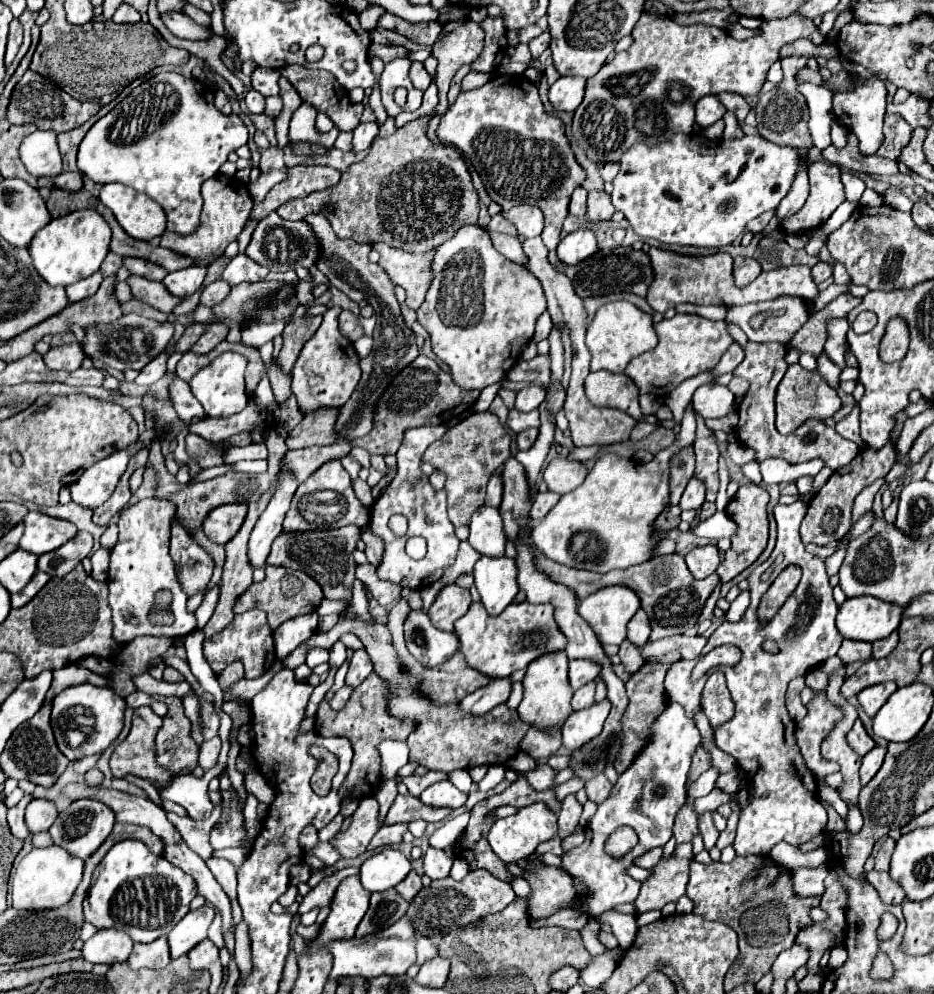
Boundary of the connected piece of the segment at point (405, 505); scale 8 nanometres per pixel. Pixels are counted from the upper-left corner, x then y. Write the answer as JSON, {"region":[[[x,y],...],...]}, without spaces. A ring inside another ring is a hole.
{"region":[[[422,425],[418,429],[408,429],[404,435],[404,441],[396,453],[398,457],[398,473],[392,479],[392,483],[388,485],[388,489],[374,501],[372,505],[372,513],[370,513],[370,525],[368,529],[372,531],[372,535],[380,537],[384,541],[384,553],[382,553],[382,561],[378,565],[378,577],[392,581],[400,587],[408,587],[408,589],[420,589],[422,585],[428,587],[434,581],[438,581],[444,573],[446,567],[450,567],[454,563],[456,551],[458,551],[458,539],[454,535],[454,525],[448,519],[446,513],[446,493],[444,491],[434,491],[428,477],[422,475],[420,471],[420,459],[422,453],[428,449],[430,443],[434,443],[436,439],[440,439],[444,435],[446,427],[444,425]],[[392,515],[404,515],[408,519],[408,533],[404,537],[396,537],[390,529],[388,529],[388,519]],[[418,535],[424,537],[428,543],[428,555],[420,561],[414,561],[406,555],[404,545],[408,541],[408,537]]]}

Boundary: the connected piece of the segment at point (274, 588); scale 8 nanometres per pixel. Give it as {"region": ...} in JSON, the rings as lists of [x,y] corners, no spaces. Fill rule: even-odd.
{"region":[[[266,565],[266,579],[262,583],[252,583],[250,589],[246,593],[242,593],[242,597],[238,597],[238,601],[234,605],[234,613],[242,613],[242,611],[250,611],[250,609],[262,609],[268,615],[268,625],[272,629],[276,629],[288,619],[316,611],[318,603],[322,599],[324,599],[324,593],[322,593],[320,585],[312,577],[308,577],[306,573],[292,571],[286,567]]]}

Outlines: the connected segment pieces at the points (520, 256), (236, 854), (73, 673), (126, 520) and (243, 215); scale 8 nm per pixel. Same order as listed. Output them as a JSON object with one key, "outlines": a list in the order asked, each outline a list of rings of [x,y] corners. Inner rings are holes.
{"outlines":[[[[490,233],[492,237],[492,243],[494,247],[510,261],[518,263],[518,265],[526,265],[526,255],[522,251],[522,245],[516,237],[506,237],[506,235],[496,235],[496,233]]],[[[242,847],[214,850],[213,853],[213,857],[225,858],[227,860],[230,860],[237,868],[236,872],[238,872],[247,856],[248,851],[246,851],[246,849],[242,849]]],[[[66,665],[58,671],[54,671],[54,679],[52,679],[52,687],[46,693],[44,703],[52,703],[52,699],[64,689],[64,687],[72,687],[78,683],[94,683],[94,685],[108,685],[104,681],[104,677],[98,677],[96,673],[92,673],[86,667],[78,667],[78,665]]],[[[144,499],[136,505],[130,505],[120,511],[118,529],[120,537],[114,549],[110,551],[110,569],[108,569],[108,603],[112,609],[112,639],[116,643],[132,641],[138,635],[158,635],[158,637],[182,637],[194,631],[196,617],[186,611],[186,593],[178,585],[174,571],[174,561],[170,557],[170,527],[176,517],[176,505],[162,499]],[[160,589],[168,589],[174,597],[174,623],[172,625],[152,625],[148,613],[154,605],[154,595]]],[[[216,175],[210,177],[208,181],[202,183],[202,197],[204,197],[204,207],[202,207],[202,221],[200,227],[196,229],[196,233],[180,237],[176,233],[164,231],[160,245],[184,255],[188,259],[194,261],[194,265],[202,265],[202,267],[210,267],[214,261],[218,261],[226,247],[242,233],[250,213],[252,213],[252,197],[248,193],[246,183],[238,181],[236,177],[226,177],[226,175]]]]}

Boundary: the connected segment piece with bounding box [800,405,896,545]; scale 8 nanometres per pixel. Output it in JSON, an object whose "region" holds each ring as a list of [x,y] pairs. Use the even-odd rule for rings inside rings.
{"region":[[[858,405],[852,409],[852,413],[846,419],[836,423],[836,431],[842,437],[854,441],[860,447],[860,453],[858,453],[858,457],[854,457],[854,461],[850,465],[834,471],[834,475],[818,491],[818,495],[812,497],[806,517],[802,521],[802,527],[800,527],[800,535],[802,535],[804,545],[808,545],[808,543],[828,545],[828,543],[840,541],[852,527],[852,507],[854,507],[856,495],[864,487],[872,485],[876,479],[884,477],[890,471],[890,465],[894,465],[894,461],[896,461],[896,451],[892,451],[892,445],[884,445],[882,449],[872,449],[862,441],[862,437],[860,437],[860,407]]]}

